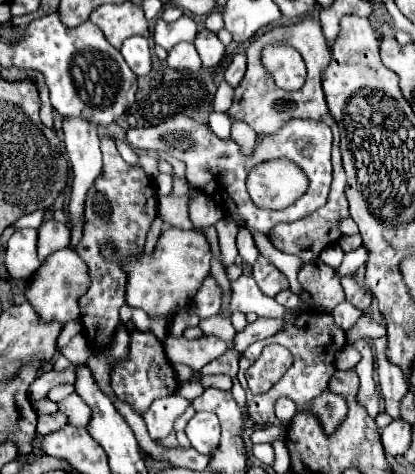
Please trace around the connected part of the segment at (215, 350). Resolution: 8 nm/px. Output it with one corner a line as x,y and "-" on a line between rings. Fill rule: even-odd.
202,336
198,340
186,340
186,338
166,340
166,352
170,360
192,366
196,372
204,368
208,362
222,356
226,350
228,350
226,344
214,336

